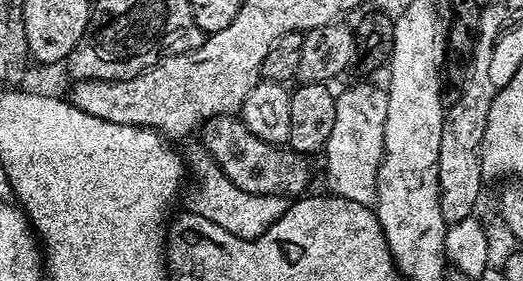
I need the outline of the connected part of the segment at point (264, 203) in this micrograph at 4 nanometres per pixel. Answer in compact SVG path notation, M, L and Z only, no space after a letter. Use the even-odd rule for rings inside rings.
M205 151L194 153L188 157L188 169L194 172L194 185L198 190L194 193L193 208L202 213L212 223L224 227L224 231L232 231L240 239L256 239L272 227L284 215L288 204L287 198L276 195L252 195L242 191L228 179L222 168L214 162L213 157Z

